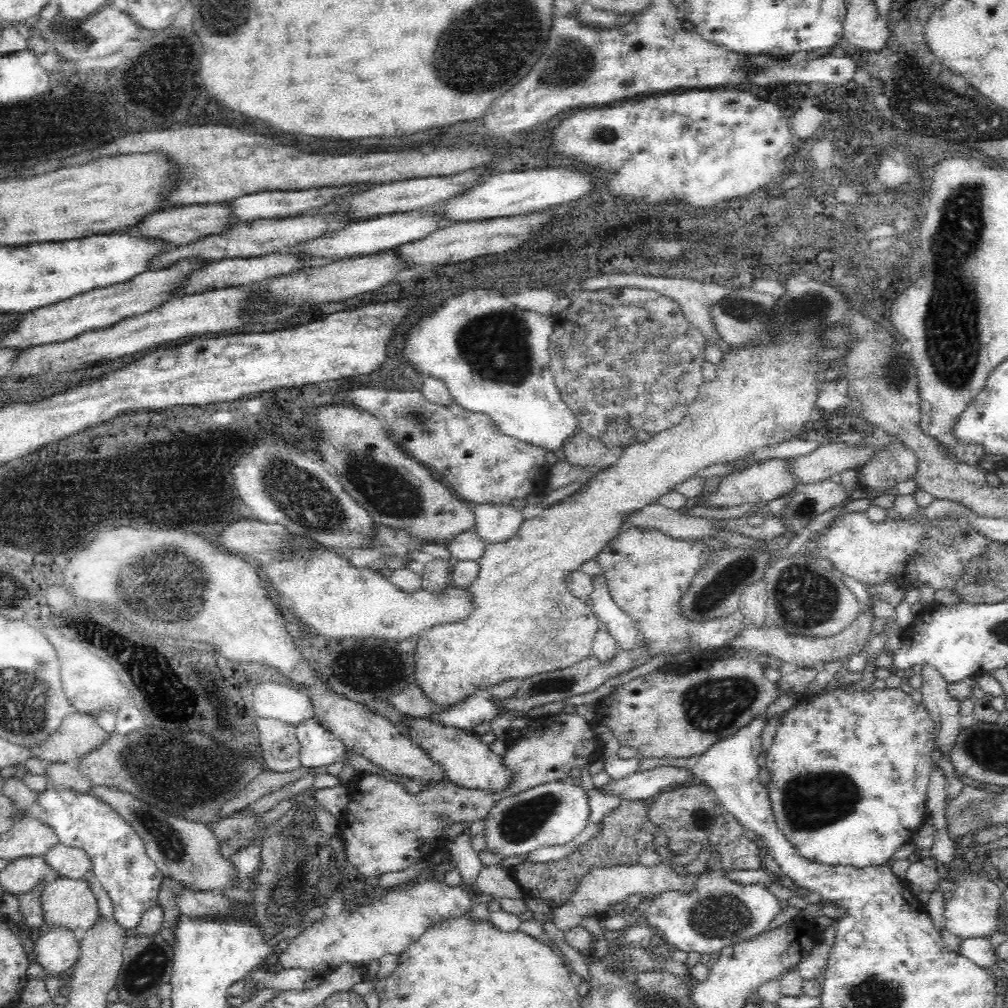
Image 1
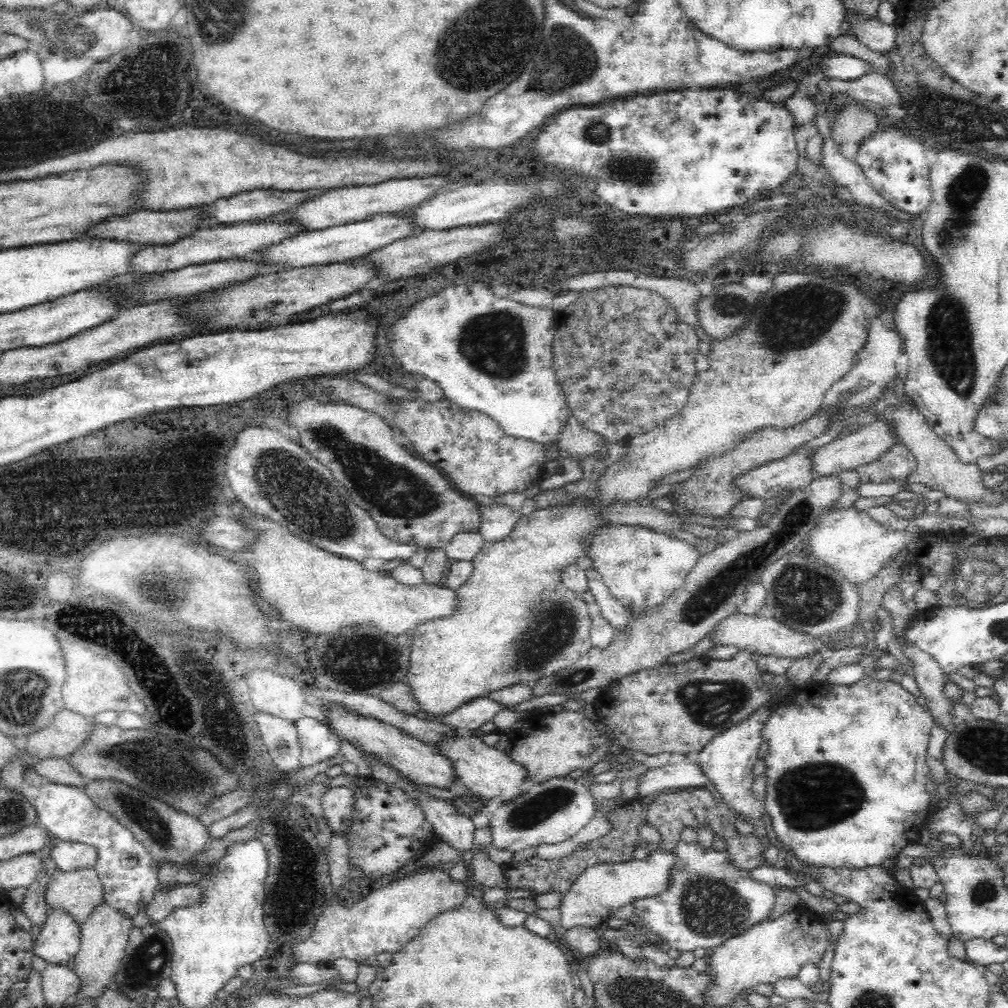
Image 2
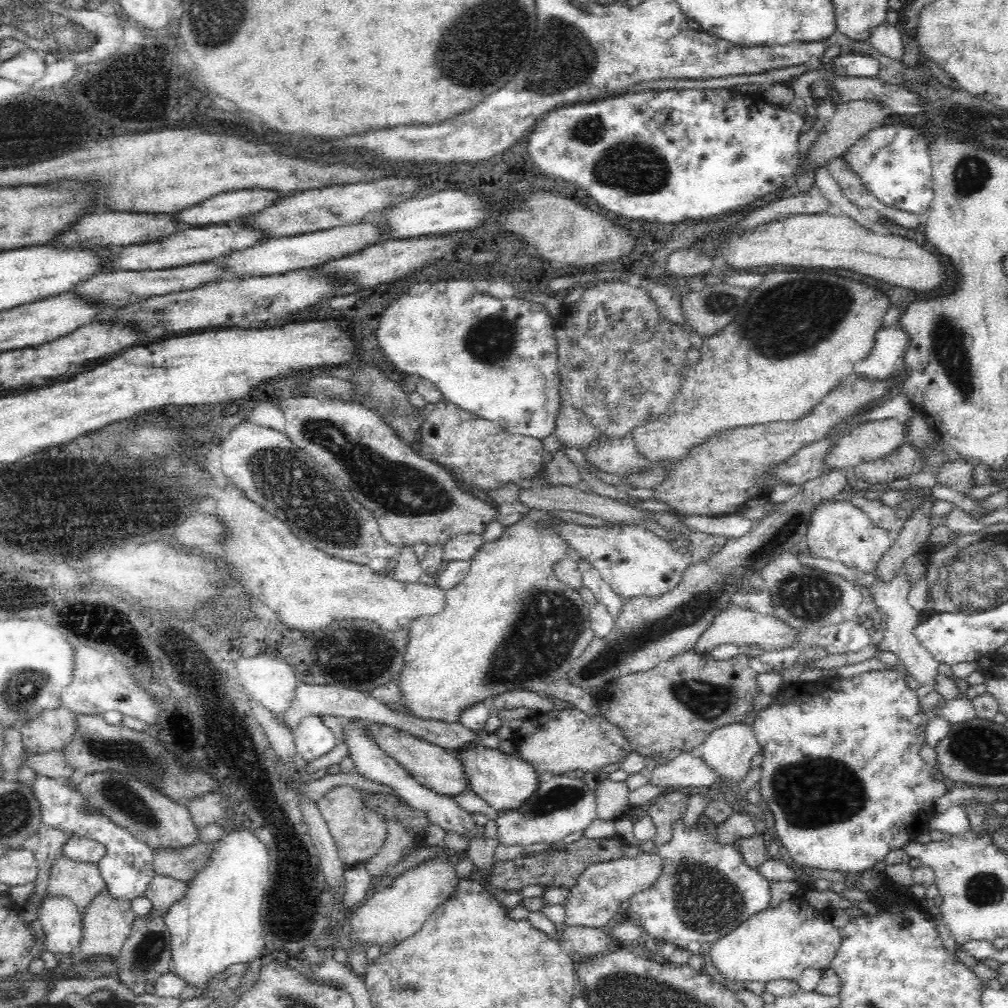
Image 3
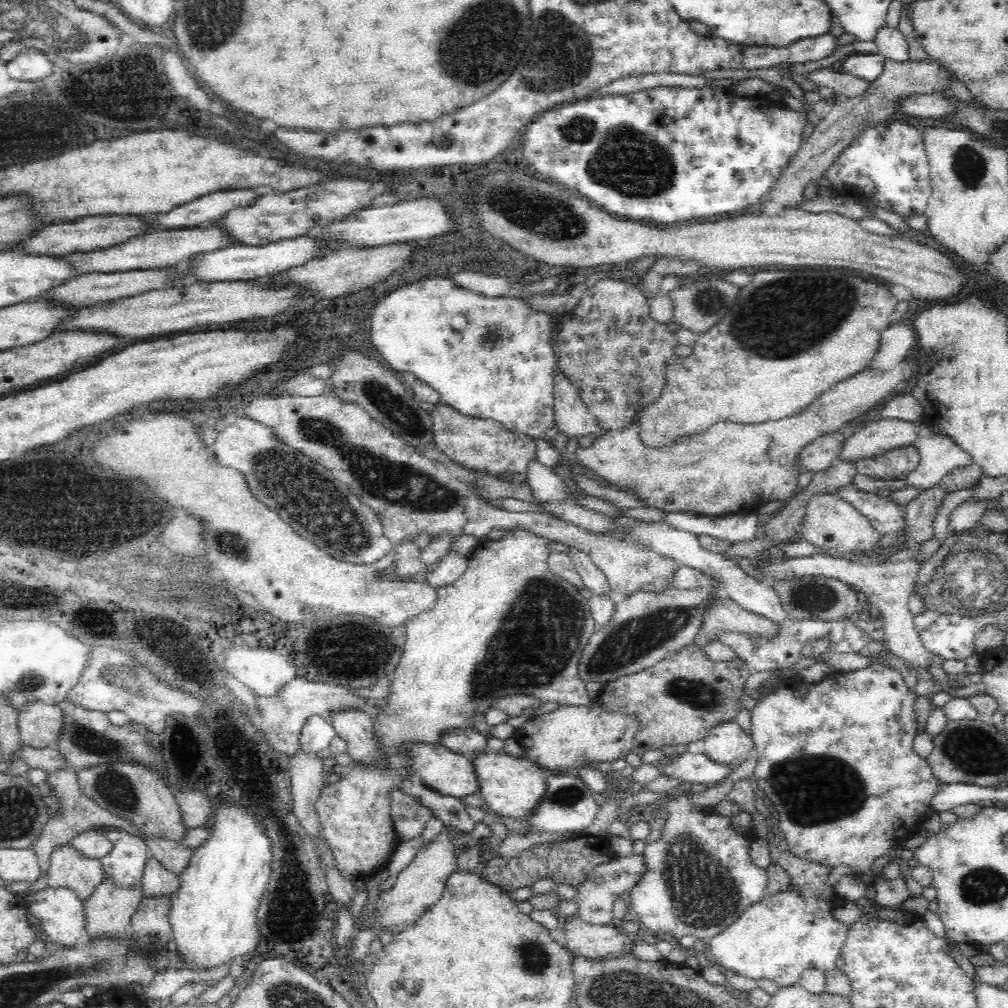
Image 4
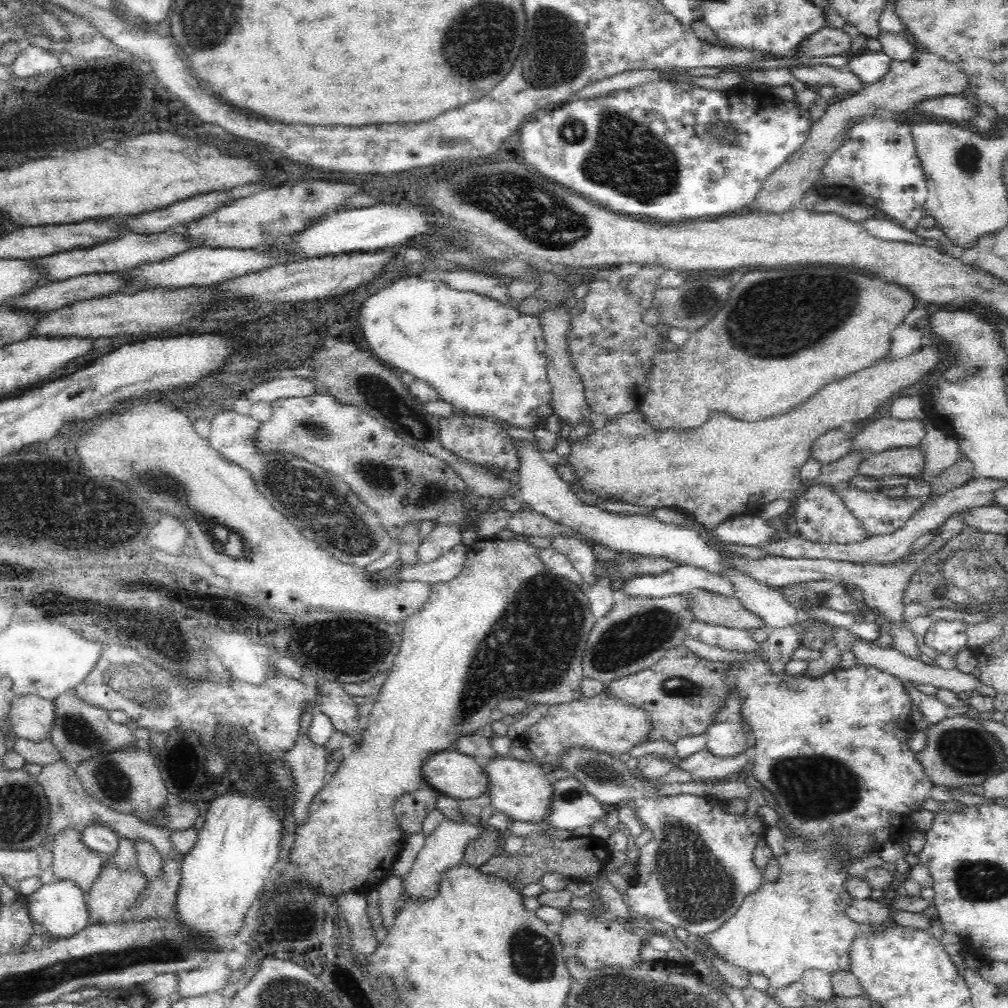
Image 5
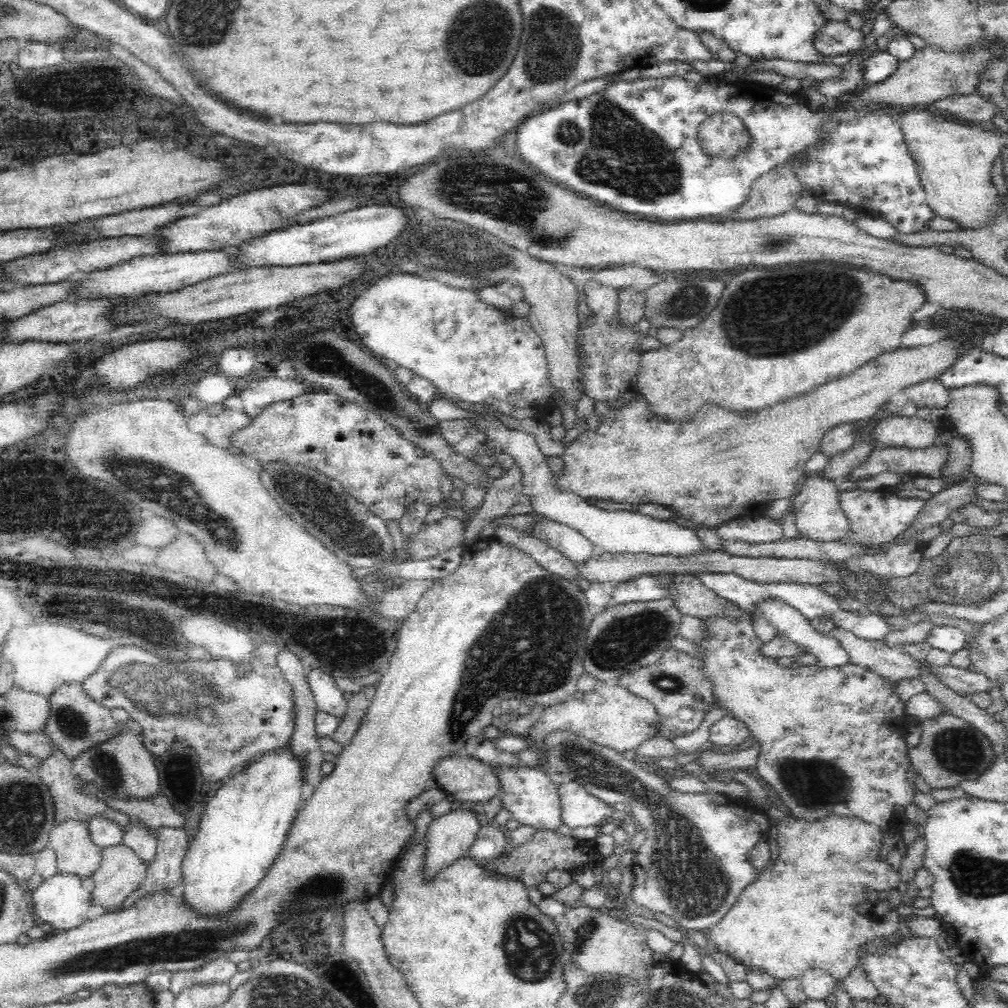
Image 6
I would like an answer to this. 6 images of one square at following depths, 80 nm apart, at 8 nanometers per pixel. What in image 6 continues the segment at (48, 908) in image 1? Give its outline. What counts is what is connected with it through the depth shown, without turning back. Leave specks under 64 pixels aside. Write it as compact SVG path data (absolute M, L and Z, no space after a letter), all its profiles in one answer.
M69 817L55 823L49 834L49 845L57 856L57 872L76 873L90 880L101 861L101 848L92 841L89 819Z

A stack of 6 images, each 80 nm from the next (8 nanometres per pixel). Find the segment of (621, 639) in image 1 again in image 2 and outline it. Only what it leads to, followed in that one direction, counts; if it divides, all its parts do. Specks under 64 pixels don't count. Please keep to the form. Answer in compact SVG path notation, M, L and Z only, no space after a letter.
M588 568L583 571L588 580L589 591L594 596L602 617L610 621L615 631L624 627L627 619L627 610L624 605L609 592L602 575L596 569Z

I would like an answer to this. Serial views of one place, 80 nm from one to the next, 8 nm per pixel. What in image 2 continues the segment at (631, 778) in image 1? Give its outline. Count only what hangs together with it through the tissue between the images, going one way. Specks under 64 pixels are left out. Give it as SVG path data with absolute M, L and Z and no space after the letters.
M685 755L676 756L666 765L648 769L640 776L638 795L647 800L660 792L711 787L700 761L690 762Z

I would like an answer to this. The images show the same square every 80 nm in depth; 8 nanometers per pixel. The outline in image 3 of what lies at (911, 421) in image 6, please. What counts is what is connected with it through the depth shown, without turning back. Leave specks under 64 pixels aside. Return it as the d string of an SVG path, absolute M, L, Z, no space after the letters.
M888 418L888 420L863 422L850 432L843 433L837 448L827 457L827 466L830 470L850 470L856 465L878 460L878 458L891 454L894 450L904 449L908 445L909 434L906 423Z

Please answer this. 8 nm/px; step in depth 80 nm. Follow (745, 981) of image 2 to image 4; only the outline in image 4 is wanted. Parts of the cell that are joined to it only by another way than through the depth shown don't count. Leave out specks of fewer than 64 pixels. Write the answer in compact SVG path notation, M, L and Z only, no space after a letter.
M787 849L778 856L777 863L788 874L788 886L778 894L765 895L751 902L728 928L708 940L708 949L723 968L734 970L738 974L758 980L772 980L778 989L798 984L804 971L818 969L828 972L837 969L841 960L851 926L834 918L836 908L844 904L845 899L837 895L834 886L828 884L832 867L820 861L804 859Z

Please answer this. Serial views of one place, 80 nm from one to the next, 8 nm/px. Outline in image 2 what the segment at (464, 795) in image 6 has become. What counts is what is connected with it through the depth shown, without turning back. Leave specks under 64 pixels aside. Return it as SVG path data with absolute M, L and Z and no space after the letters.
M332 706L332 708L324 708L323 710L330 717L330 726L340 740L346 740L356 748L362 747L364 751L376 753L376 757L394 765L412 782L418 782L422 786L440 788L440 790L448 790L457 783L458 777L456 777L452 760L448 759L448 756L444 755L444 752L435 745L411 738L391 724L369 718L360 718L340 707Z

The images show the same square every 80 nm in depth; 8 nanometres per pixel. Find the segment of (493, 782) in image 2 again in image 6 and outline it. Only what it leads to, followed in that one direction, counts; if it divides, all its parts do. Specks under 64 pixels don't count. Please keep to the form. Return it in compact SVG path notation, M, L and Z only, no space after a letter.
M522 766L518 770L513 768L498 768L496 775L502 783L500 800L502 807L510 811L512 818L518 820L521 825L528 825L535 830L556 830L564 826L562 801L558 794L558 786L548 778L548 771L544 766Z

